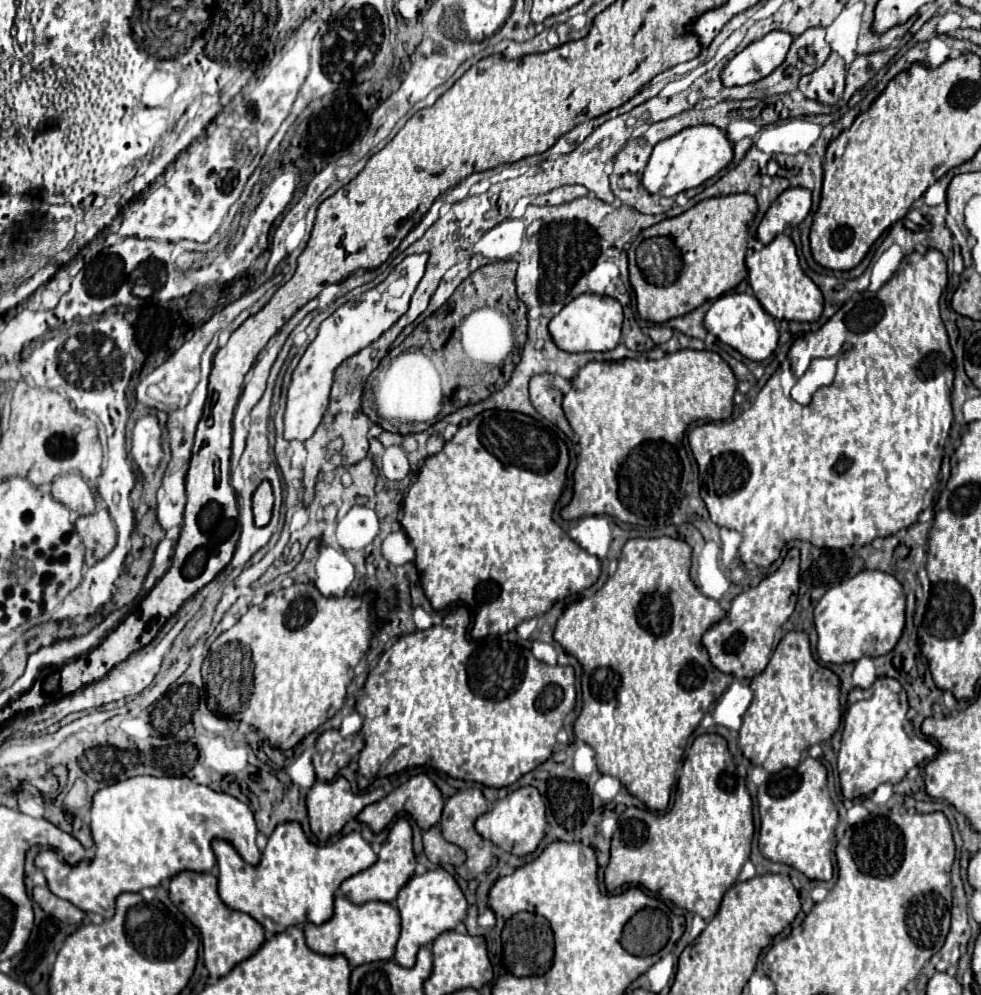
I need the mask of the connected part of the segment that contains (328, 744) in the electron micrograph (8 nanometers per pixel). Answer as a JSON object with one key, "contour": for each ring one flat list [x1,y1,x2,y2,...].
{"contour":[[328,729,328,731,324,731,320,737,318,737,318,741,316,741,316,751,318,753,324,753,326,749,334,749,334,745,338,743,338,741,342,741,344,737,340,735,340,731,338,729]]}

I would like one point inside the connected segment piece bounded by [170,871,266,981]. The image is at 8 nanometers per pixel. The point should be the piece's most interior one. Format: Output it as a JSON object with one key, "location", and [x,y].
{"location":[228,936]}

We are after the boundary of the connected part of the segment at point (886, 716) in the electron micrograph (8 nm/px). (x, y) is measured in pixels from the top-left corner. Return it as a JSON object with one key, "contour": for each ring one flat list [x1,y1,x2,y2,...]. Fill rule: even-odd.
{"contour":[[882,677,876,679,870,689,850,691,844,713,842,747,838,753,840,787,846,799,870,795,882,783,898,783,912,767,934,759,936,747,914,735,912,723,906,719,906,711,906,691,896,679]]}

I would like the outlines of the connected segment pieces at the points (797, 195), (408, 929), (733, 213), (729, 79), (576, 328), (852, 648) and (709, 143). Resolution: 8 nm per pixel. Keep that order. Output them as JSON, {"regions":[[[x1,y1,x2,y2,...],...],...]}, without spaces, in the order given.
{"regions":[[[804,187,786,189,766,211,762,223,758,225,758,239,768,245,776,235,786,233,796,227,810,211,812,193]],[[442,867,434,871,426,871,422,875,414,873,408,883,400,889,396,897,396,907,402,917,402,931,400,939,396,943,394,951,394,961,402,967,412,967,416,963,416,953,422,945,430,945,440,933,454,929,460,921,464,921,468,903,458,887,456,879]],[[736,193,726,197,710,197,688,211,684,211,678,217,664,219,648,229,642,231,642,239,656,237,656,235,668,235,674,239,674,243,682,251,684,269,676,283,670,287,656,287,646,283,642,271,638,269,634,261,634,251,630,253,630,283,636,295,636,307,638,315,652,323,664,323,668,319,680,317,690,313,692,309,700,307,704,301,718,299,724,293,732,291,742,283,742,279,748,275,746,271,746,237,748,237,748,223,754,219,758,211,756,199,750,193]],[[770,31,762,39,750,43,736,53,722,69,720,79,726,87,748,85,770,75,786,57,792,45,792,35,784,31]],[[596,293,578,295,550,321,550,335,554,343,568,353,610,351,620,343,620,329,622,329,622,305,614,297]],[[862,571,824,593,814,609,818,655,826,663,850,663,860,657,890,653,906,623,906,595,896,577,882,571]],[[716,125,688,127,688,129,672,135,670,139,660,141,654,147,648,167,644,171,642,183,648,189,648,193,652,193,652,195,660,193,664,197,670,197,680,191,702,185,704,181,708,181,710,177,720,173,732,159,734,159,734,145,728,139,724,129,720,129]]]}

